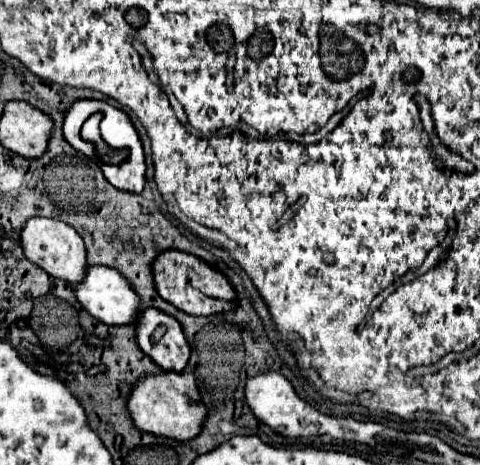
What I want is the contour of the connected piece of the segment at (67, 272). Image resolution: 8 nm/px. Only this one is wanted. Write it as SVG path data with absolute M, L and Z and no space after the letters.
M30 218L22 230L22 248L26 258L38 264L44 272L54 278L60 278L70 284L82 282L82 274L86 274L86 248L82 236L66 222L54 218Z

